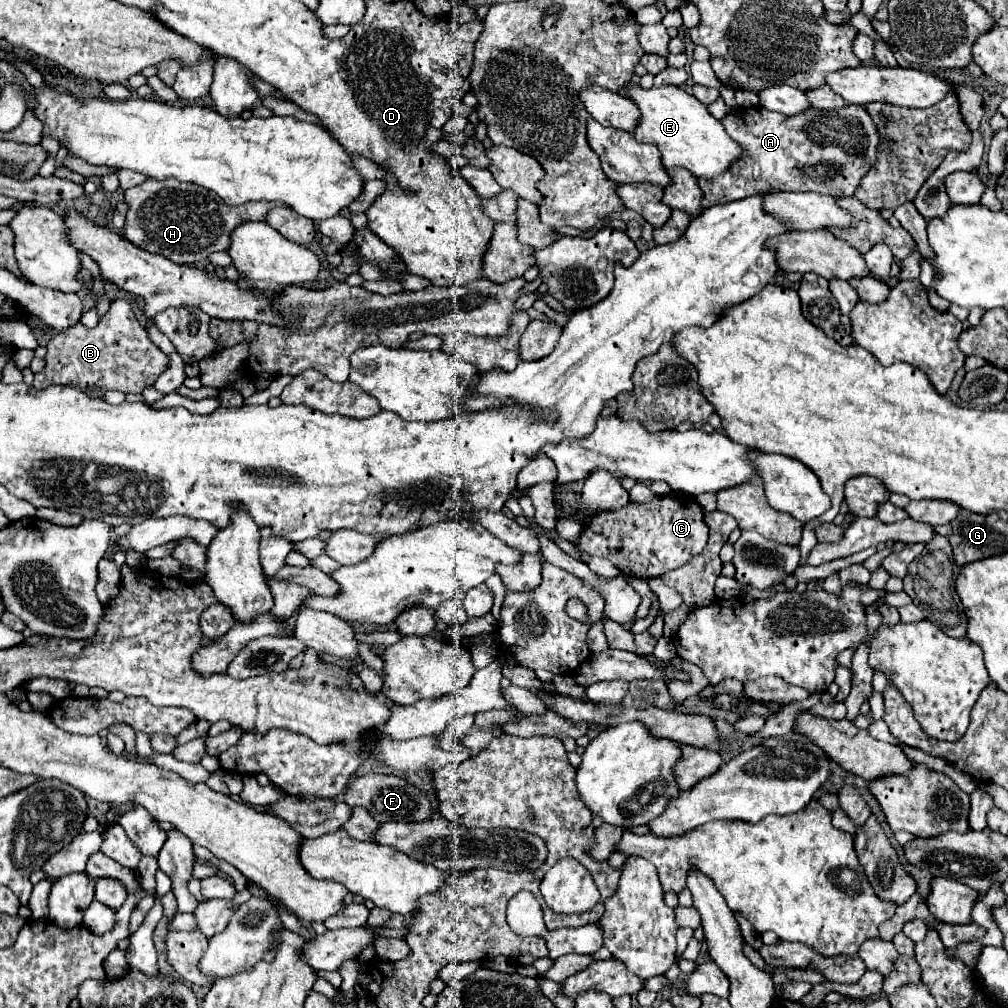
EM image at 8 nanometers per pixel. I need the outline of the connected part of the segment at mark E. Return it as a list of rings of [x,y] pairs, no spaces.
[[[629,82],[625,86],[627,98],[637,104],[641,112],[639,126],[633,130],[635,140],[655,144],[661,152],[665,168],[687,168],[695,176],[721,176],[729,164],[741,156],[741,148],[731,140],[723,124],[707,112],[707,106],[695,100],[693,94],[679,86],[651,86],[649,90]]]

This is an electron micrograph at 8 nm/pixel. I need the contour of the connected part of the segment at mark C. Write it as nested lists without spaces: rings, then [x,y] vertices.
[[[671,492],[667,496],[655,496],[655,500],[647,504],[629,502],[617,512],[597,514],[579,536],[579,548],[615,562],[625,576],[653,578],[683,566],[689,558],[699,554],[707,544],[707,536],[707,524],[697,500],[681,492]]]

